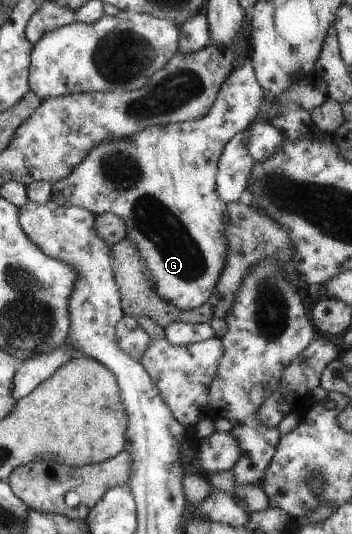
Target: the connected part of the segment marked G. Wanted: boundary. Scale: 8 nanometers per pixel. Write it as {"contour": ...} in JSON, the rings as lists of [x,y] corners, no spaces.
{"contour":[[[248,58],[244,59],[243,63],[234,68],[233,71],[226,77],[226,80],[221,84],[216,100],[208,111],[207,115],[194,120],[182,121],[181,123],[168,123],[162,126],[151,126],[141,130],[135,135],[130,135],[126,139],[111,139],[110,141],[101,142],[97,147],[94,147],[86,158],[74,170],[64,178],[57,180],[51,187],[51,199],[59,205],[67,207],[80,207],[81,209],[89,210],[95,215],[104,213],[112,213],[125,220],[128,232],[126,238],[135,242],[139,256],[143,260],[145,267],[149,270],[149,279],[153,282],[153,289],[159,294],[160,298],[177,306],[180,310],[192,310],[201,304],[204,304],[210,295],[214,292],[216,283],[220,278],[222,269],[224,268],[227,252],[228,241],[225,237],[226,222],[225,214],[228,204],[224,202],[217,193],[215,178],[217,175],[217,164],[220,160],[224,145],[235,135],[243,130],[247,130],[252,123],[257,120],[258,111],[262,101],[265,100],[263,88],[256,78],[253,61]]]}

